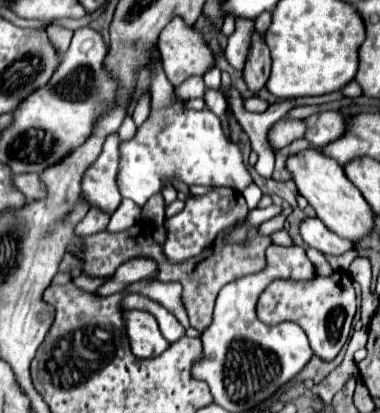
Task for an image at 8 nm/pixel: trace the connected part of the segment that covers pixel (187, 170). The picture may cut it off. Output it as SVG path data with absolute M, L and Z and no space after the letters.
M149 58L145 64L147 66L143 66L143 68L149 70L149 74L151 74L151 84L149 84L151 114L137 128L135 136L131 140L121 142L121 146L119 146L119 170L117 170L115 180L117 180L117 188L119 188L121 196L133 200L137 206L143 206L151 196L163 192L167 182L173 184L175 180L185 182L187 186L193 186L193 184L227 186L227 188L243 192L243 188L247 184L251 184L251 176L243 164L239 146L225 138L225 134L221 130L221 120L211 110L191 110L191 108L187 108L187 102L181 102L177 98L175 88L171 86L171 82L165 76L161 58Z

